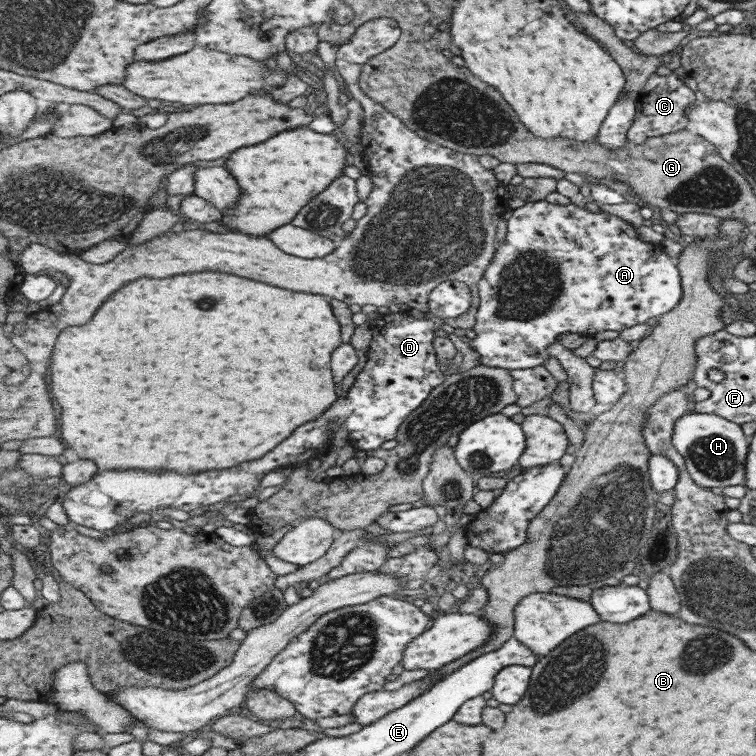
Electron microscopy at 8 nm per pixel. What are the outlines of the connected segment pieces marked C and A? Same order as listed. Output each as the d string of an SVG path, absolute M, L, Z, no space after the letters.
M649 74L642 92L634 95L634 99L635 115L626 132L627 141L641 145L646 138L674 133L689 126L685 111L689 105L693 105L695 96L675 74L669 76Z
M547 199L529 202L513 210L512 215L507 220L507 234L504 241L498 246L498 251L487 269L486 275L480 280L478 292L480 294L480 308L478 309L477 322L474 326L476 337L471 339L469 344L480 354L479 364L490 367L501 367L515 370L541 366L549 360L549 348L559 343L560 334L577 333L583 336L595 336L597 332L607 330L620 331L635 324L653 322L656 318L661 318L667 312L678 307L682 295L680 276L677 274L677 258L669 258L661 248L655 248L654 244L641 242L635 238L635 230L625 224L623 220L615 218L604 212L593 213L571 203L567 206L551 203Z

